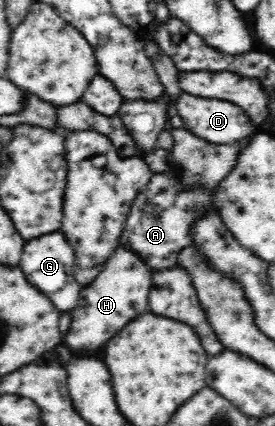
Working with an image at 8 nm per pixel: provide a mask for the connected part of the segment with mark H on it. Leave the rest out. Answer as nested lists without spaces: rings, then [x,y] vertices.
[[[120,246],[104,263],[102,271],[88,287],[80,291],[80,299],[76,309],[70,311],[72,323],[68,333],[63,337],[63,343],[78,353],[92,353],[104,349],[100,343],[112,339],[128,321],[134,321],[140,313],[148,311],[148,297],[152,287],[153,271],[132,250]]]

